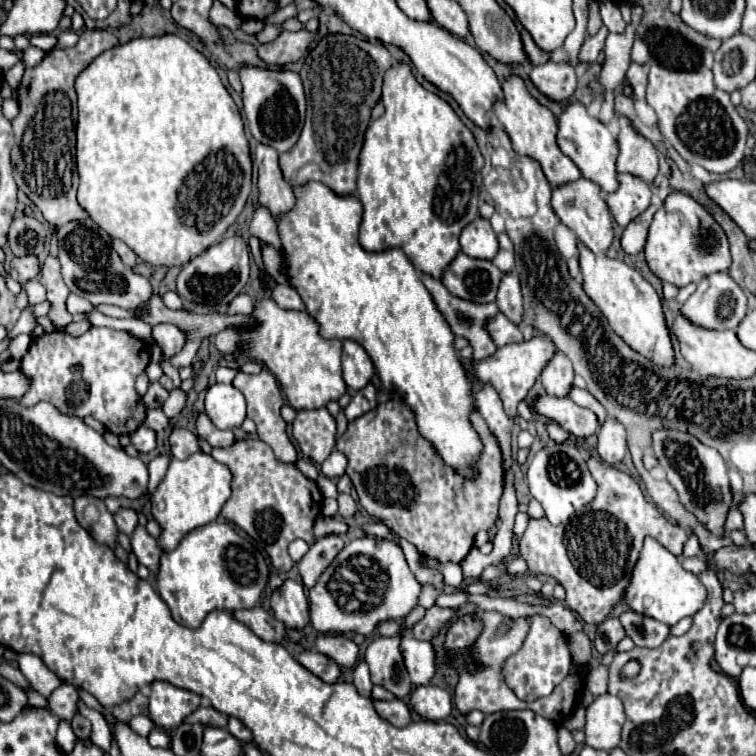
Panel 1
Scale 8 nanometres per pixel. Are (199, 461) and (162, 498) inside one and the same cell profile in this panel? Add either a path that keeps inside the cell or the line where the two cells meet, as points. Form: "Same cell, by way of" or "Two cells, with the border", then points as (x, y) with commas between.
Same cell, by way of (191, 462)

